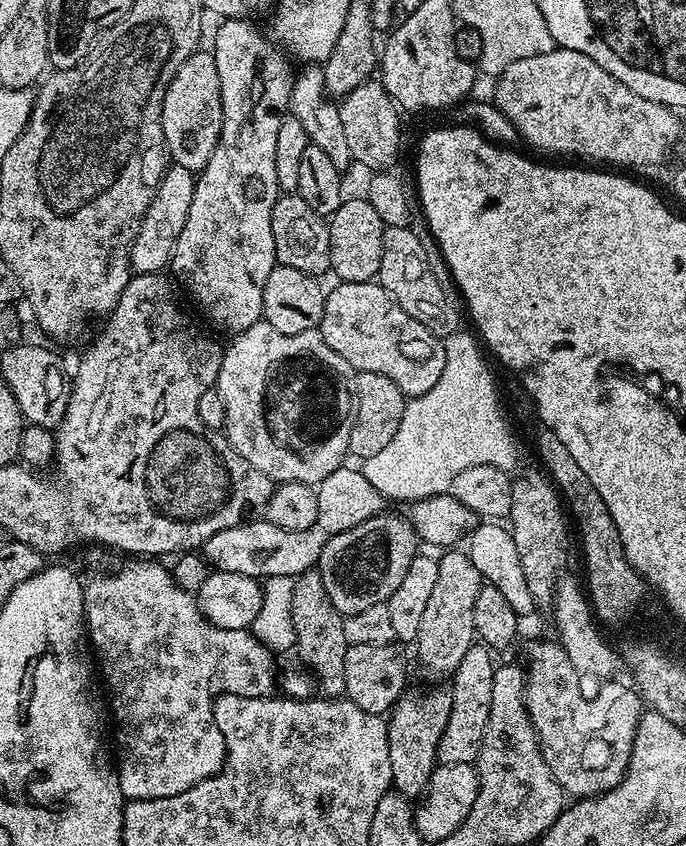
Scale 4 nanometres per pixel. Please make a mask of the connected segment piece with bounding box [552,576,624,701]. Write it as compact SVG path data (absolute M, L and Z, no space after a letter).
M567 576L561 577L556 585L556 593L552 605L554 620L558 628L558 640L567 652L567 657L578 671L579 689L587 700L595 701L602 682L612 677L620 668L623 669L623 657L619 651L614 652L603 642L589 598L583 585Z

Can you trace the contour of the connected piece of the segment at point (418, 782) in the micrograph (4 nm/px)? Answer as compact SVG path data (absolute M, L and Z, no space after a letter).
M428 688L425 692L408 690L396 701L387 717L392 788L401 792L409 802L423 797L428 790L438 763L438 742L442 738L442 730L446 730L446 722L450 722L451 705L451 691L444 689L443 692L440 688Z

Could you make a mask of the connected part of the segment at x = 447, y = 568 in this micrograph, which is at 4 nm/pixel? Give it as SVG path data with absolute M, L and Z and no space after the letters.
M448 550L439 557L438 579L430 594L426 611L422 614L422 626L414 641L416 656L426 671L448 678L456 671L458 662L466 658L466 650L470 650L470 646L477 639L474 601L478 599L481 586L482 579L467 551Z

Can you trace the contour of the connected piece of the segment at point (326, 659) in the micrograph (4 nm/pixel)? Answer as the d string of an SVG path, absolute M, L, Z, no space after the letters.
M319 570L304 572L300 576L293 579L293 626L296 635L296 644L294 647L295 654L300 655L300 660L305 669L314 677L315 683L318 685L325 697L340 698L344 696L344 671L346 670L346 650L348 643L346 642L346 630L344 629L344 617L334 606L334 602L330 602L330 594L326 594L326 586L322 582L322 574Z

